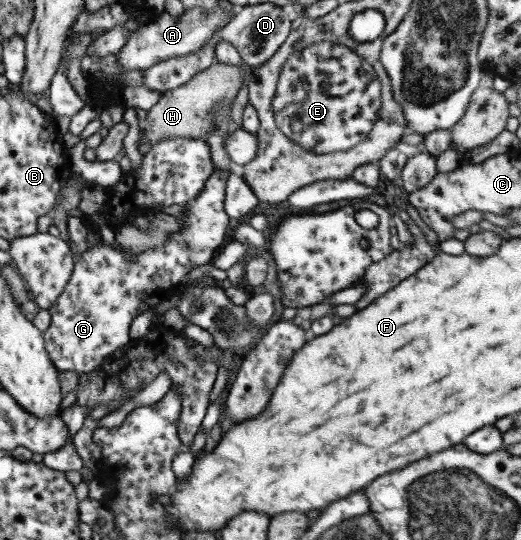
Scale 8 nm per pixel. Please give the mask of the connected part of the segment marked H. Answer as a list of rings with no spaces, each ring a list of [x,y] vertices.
[[[211,64],[208,68],[199,70],[188,82],[162,94],[157,102],[146,112],[145,121],[149,124],[149,129],[141,130],[138,134],[146,138],[153,146],[158,139],[164,138],[189,138],[202,139],[210,131],[214,131],[212,126],[212,107],[218,101],[224,101],[224,105],[232,106],[232,100],[245,82],[245,66],[230,66],[230,64]]]

